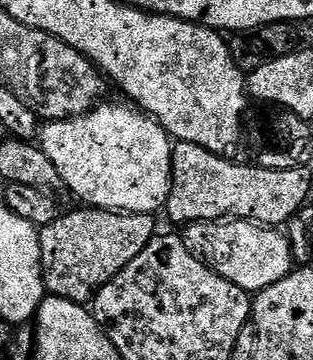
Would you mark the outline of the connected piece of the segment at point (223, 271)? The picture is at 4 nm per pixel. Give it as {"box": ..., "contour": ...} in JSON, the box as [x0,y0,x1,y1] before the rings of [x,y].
{"box":[182,219,293,295],"contour":[[[224,219],[221,221],[193,221],[182,230],[187,248],[217,275],[241,287],[252,295],[265,287],[273,287],[293,272],[291,245],[278,228],[253,221]]]}

